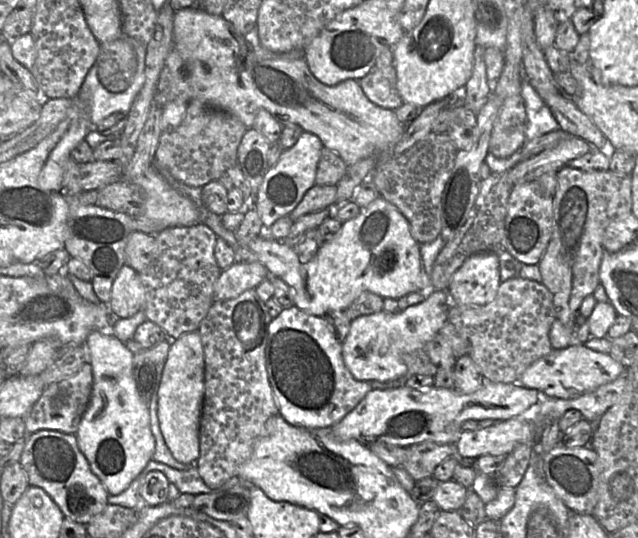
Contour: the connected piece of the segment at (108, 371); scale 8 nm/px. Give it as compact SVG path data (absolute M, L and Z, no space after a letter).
M100 331L88 335L85 347L86 362L92 365L93 386L88 407L76 432L77 443L107 492L118 495L130 486L155 452L149 407L142 400L133 376L133 352L137 353L142 347L133 340L123 343Z

